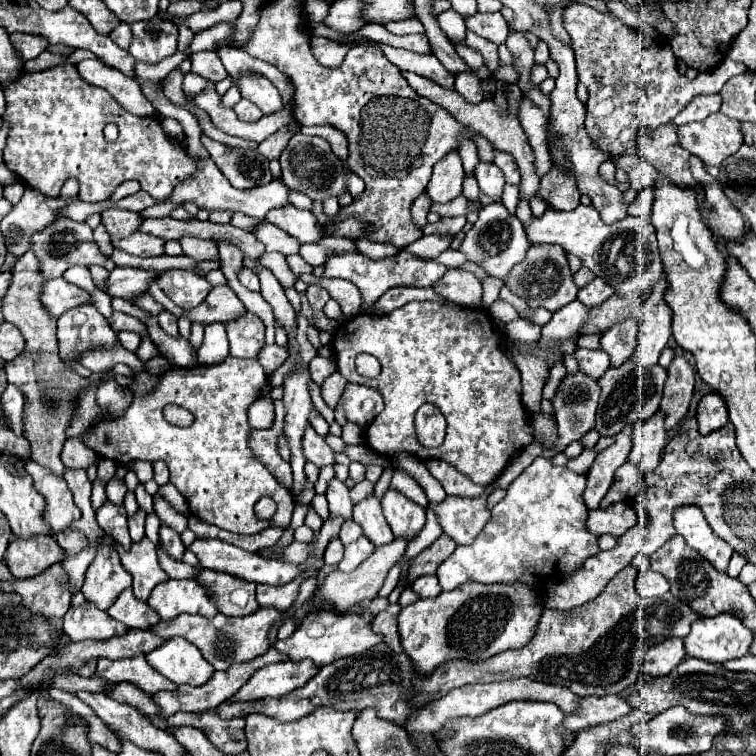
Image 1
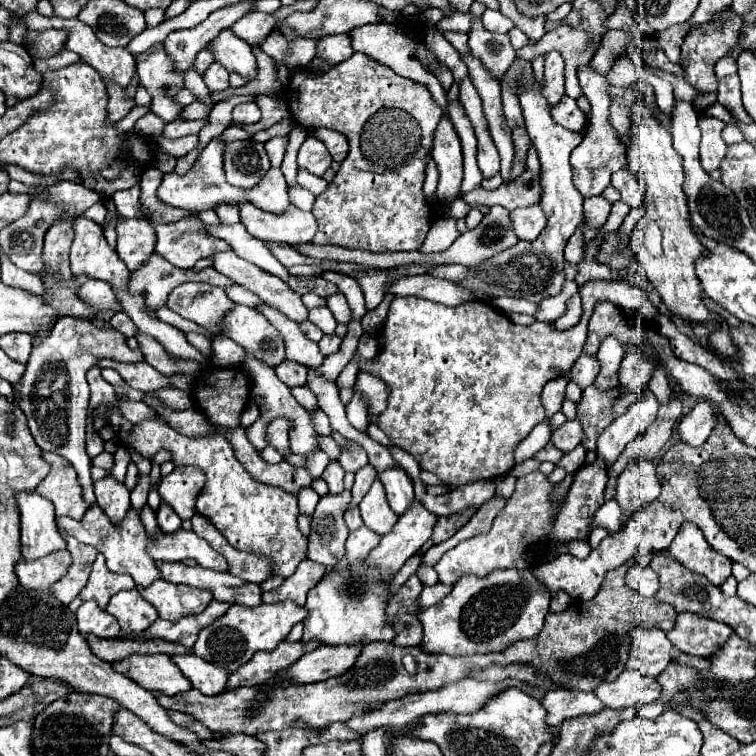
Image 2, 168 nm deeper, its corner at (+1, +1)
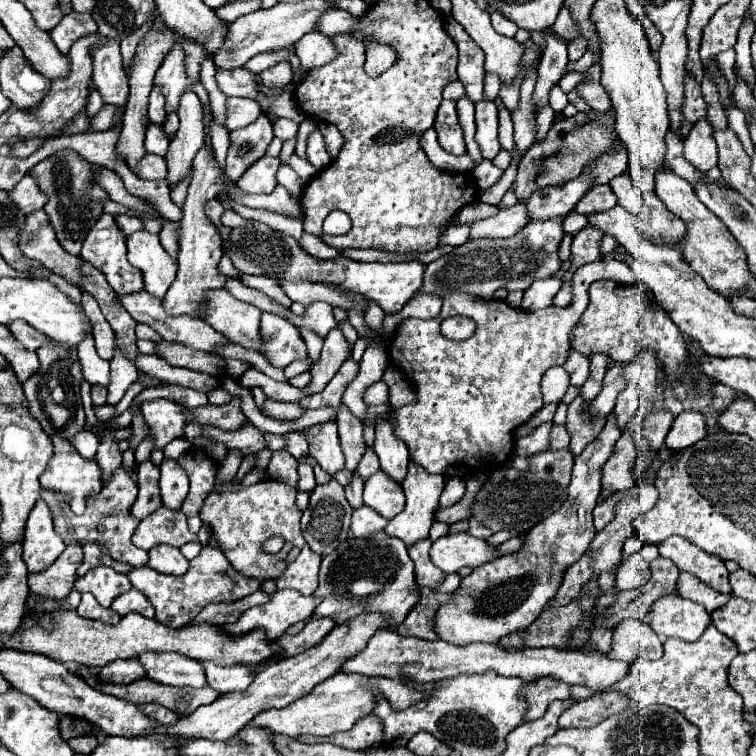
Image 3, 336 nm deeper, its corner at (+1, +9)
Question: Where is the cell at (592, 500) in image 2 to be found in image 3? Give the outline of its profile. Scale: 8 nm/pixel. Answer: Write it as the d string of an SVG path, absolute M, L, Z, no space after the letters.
M611 413L601 435L589 443L579 457L575 457L567 501L561 505L561 509L537 523L525 535L525 545L521 551L513 555L501 555L485 565L475 567L471 575L461 581L459 589L453 591L453 597L437 609L433 617L433 629L441 639L453 645L469 645L477 641L499 643L501 637L527 629L541 615L541 609L559 591L565 569L589 549L597 533L591 513L601 493L601 467L611 457L619 437L621 431L617 425L613 425Z

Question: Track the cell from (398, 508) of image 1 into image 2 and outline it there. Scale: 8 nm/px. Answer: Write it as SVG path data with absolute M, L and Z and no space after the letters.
M385 469L385 473L379 473L379 479L385 485L391 509L397 515L405 513L405 509L415 499L415 495L413 495L413 483L411 483L409 475L403 469Z

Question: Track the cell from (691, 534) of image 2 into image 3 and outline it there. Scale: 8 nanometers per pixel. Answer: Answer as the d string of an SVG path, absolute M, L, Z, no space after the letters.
M673 535L659 545L659 555L671 559L679 571L687 571L697 575L701 581L711 585L717 591L731 593L729 589L729 571L725 567L725 561L713 553L707 553L703 549L697 549L689 539L681 535Z

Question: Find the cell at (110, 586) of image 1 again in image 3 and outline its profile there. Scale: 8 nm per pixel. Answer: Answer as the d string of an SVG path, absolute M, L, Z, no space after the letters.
M97 565L85 577L75 581L75 589L79 593L93 593L103 607L109 607L115 597L131 589L131 581L125 573L117 573L113 567Z

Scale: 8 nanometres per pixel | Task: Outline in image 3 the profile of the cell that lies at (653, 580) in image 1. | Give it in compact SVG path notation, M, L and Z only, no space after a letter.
M635 553L627 561L621 563L615 583L617 583L617 589L637 589L637 587L645 585L649 581L649 577L651 577L649 563L643 561L639 553Z

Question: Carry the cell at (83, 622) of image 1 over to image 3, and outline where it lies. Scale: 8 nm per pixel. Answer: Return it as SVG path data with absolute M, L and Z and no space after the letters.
M83 593L81 605L77 607L77 613L79 613L81 617L95 619L95 621L103 621L103 623L111 623L111 625L119 623L119 619L121 619L121 617L119 617L117 613L113 613L111 609L101 607L101 605L97 603L97 599L95 599L91 593Z

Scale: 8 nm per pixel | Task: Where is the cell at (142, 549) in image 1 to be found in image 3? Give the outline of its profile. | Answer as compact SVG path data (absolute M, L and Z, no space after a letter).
M121 469L121 473L117 473L117 477L113 477L113 481L109 481L109 485L105 485L101 489L101 493L89 497L87 501L87 509L83 515L75 515L71 513L69 505L65 505L65 501L61 501L61 497L53 497L53 493L45 493L41 491L41 499L47 501L51 515L53 515L53 525L55 531L63 537L65 543L85 543L85 541L93 541L99 543L101 549L105 545L107 553L121 563L127 563L131 567L143 567L149 561L147 551L139 549L133 545L131 537L139 525L139 519L135 519L131 515L131 507L137 499L137 473L125 473Z

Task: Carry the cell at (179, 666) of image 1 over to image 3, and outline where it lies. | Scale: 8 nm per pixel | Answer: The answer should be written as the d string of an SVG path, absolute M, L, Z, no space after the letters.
M209 661L201 663L207 675L207 683L217 689L219 693L229 693L229 691L245 691L249 683L253 681L253 673L249 673L249 665L213 665Z

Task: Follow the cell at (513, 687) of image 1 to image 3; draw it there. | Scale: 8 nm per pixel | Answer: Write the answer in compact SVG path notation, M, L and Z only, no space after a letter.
M337 673L317 685L309 695L293 701L291 705L283 709L269 709L265 713L259 713L251 723L253 725L265 725L273 729L273 733L281 733L287 737L299 737L303 733L309 735L321 735L329 737L333 733L349 731L359 719L373 713L377 705L377 695L381 693L383 699L391 703L393 711L405 711L417 701L429 699L431 691L419 691L413 685L401 681L401 679L387 679L387 677L361 677L361 675L347 675Z

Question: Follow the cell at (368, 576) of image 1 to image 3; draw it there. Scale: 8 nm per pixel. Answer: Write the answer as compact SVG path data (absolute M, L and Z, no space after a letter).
M413 461L409 463L409 471L407 471L407 477L405 481L401 483L403 491L405 491L405 497L407 497L407 505L405 509L395 515L387 527L383 529L389 537L397 537L401 539L407 547L415 545L417 541L421 539L427 539L429 537L429 529L431 529L431 523L433 523L433 513L435 509L439 507L439 495L445 487L445 479L443 475L431 475L431 473L425 473L425 469L421 469L419 465L413 465Z

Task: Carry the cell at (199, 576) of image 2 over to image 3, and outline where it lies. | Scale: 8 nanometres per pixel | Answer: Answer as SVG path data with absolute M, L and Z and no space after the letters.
M157 545L153 551L149 551L149 563L151 569L167 575L183 575L189 571L189 561L181 555L177 547L171 545Z

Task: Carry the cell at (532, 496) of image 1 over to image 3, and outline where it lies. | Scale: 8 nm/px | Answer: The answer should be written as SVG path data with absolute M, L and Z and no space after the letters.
M469 533L443 535L431 547L431 561L443 573L455 573L461 567L483 565L493 561L497 555L499 547L493 547L485 539L477 539Z

